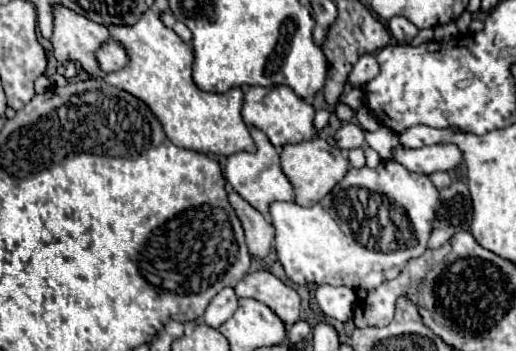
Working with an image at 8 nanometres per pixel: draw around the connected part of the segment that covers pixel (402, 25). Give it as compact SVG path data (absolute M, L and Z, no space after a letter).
M393 17L389 21L389 29L399 43L411 43L411 39L417 35L417 27L409 23L405 17Z

